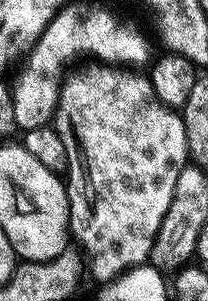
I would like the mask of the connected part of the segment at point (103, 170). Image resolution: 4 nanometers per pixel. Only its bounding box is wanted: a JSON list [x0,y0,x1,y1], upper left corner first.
[60,67,188,283]

